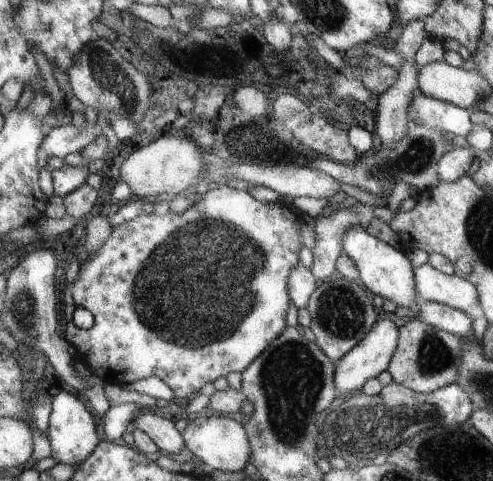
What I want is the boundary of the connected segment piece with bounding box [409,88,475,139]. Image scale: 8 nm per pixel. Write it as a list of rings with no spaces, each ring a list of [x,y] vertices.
[[[419,88],[413,92],[409,116],[419,118],[423,124],[427,124],[433,130],[439,130],[449,136],[463,136],[465,139],[471,135],[471,130],[475,127],[471,122],[469,109],[437,100]]]

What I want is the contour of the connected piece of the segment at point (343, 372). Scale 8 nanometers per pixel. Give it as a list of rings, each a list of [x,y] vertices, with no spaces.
[[[382,314],[375,328],[365,336],[353,350],[350,350],[341,360],[336,363],[336,385],[339,396],[342,397],[363,390],[363,386],[378,378],[378,376],[388,370],[396,348],[399,346],[400,327],[403,321],[398,321],[393,314]]]

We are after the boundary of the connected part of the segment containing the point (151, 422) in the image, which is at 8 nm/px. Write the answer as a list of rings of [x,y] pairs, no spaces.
[[[139,412],[132,425],[146,432],[159,446],[162,453],[167,456],[181,454],[185,450],[186,444],[183,433],[175,428],[175,422],[161,418],[151,412]]]

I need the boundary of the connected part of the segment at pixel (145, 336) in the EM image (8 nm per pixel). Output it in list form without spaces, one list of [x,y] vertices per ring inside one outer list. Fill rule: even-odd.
[[[221,186],[217,190],[211,190],[207,198],[203,198],[199,204],[195,204],[183,214],[168,212],[166,215],[151,213],[147,216],[121,223],[117,229],[110,232],[104,244],[88,255],[82,255],[78,260],[78,276],[74,282],[67,283],[64,288],[65,302],[64,316],[66,318],[65,337],[76,349],[79,357],[90,367],[92,373],[101,376],[105,382],[111,385],[123,386],[157,376],[166,383],[177,398],[191,399],[199,394],[199,390],[205,384],[215,382],[217,378],[229,376],[231,372],[243,372],[249,365],[261,356],[273,340],[277,340],[287,330],[287,310],[292,304],[289,294],[289,276],[295,266],[299,266],[299,250],[305,247],[299,237],[301,226],[300,211],[284,207],[277,202],[264,203],[255,200],[251,192],[245,190],[233,190],[227,186]],[[76,308],[89,310],[94,317],[93,326],[83,329],[75,326],[72,311]]]

